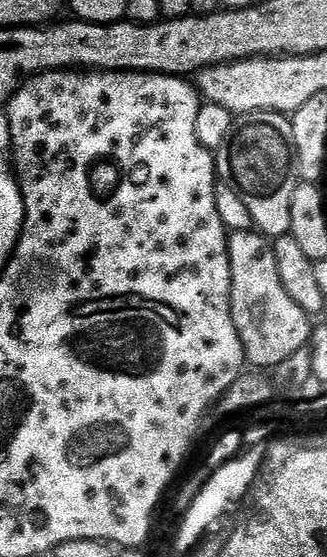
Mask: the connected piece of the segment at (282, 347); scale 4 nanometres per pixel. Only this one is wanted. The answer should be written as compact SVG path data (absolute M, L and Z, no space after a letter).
M254 229L230 233L228 263L232 271L232 323L236 323L240 343L244 343L246 360L255 370L272 371L284 363L284 359L309 346L311 314L300 311L300 306L288 296L288 291L284 291L271 238L263 237Z

